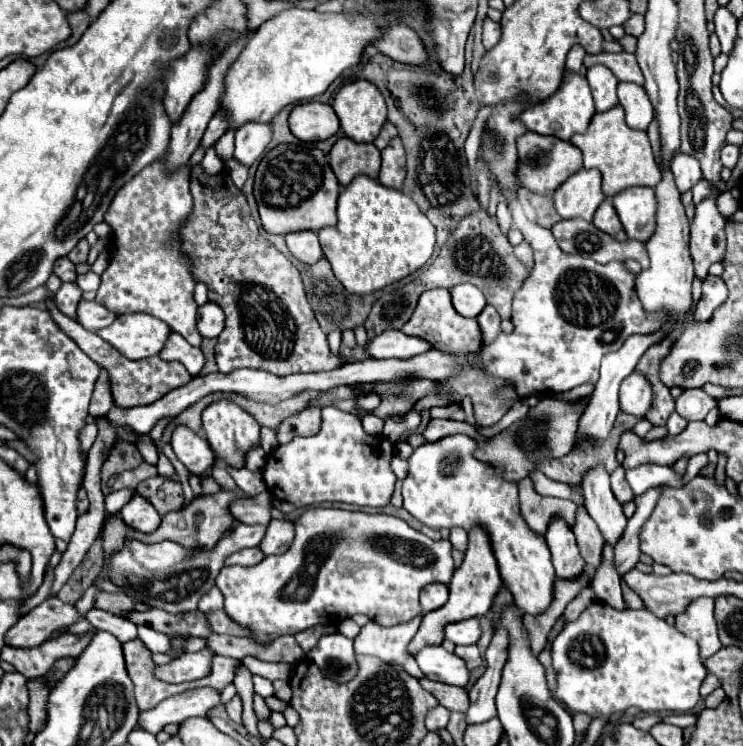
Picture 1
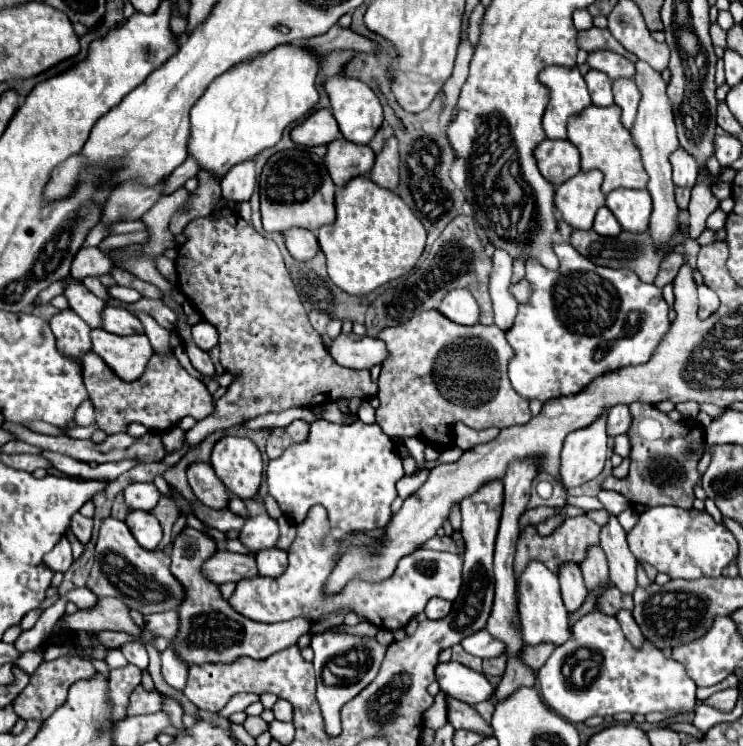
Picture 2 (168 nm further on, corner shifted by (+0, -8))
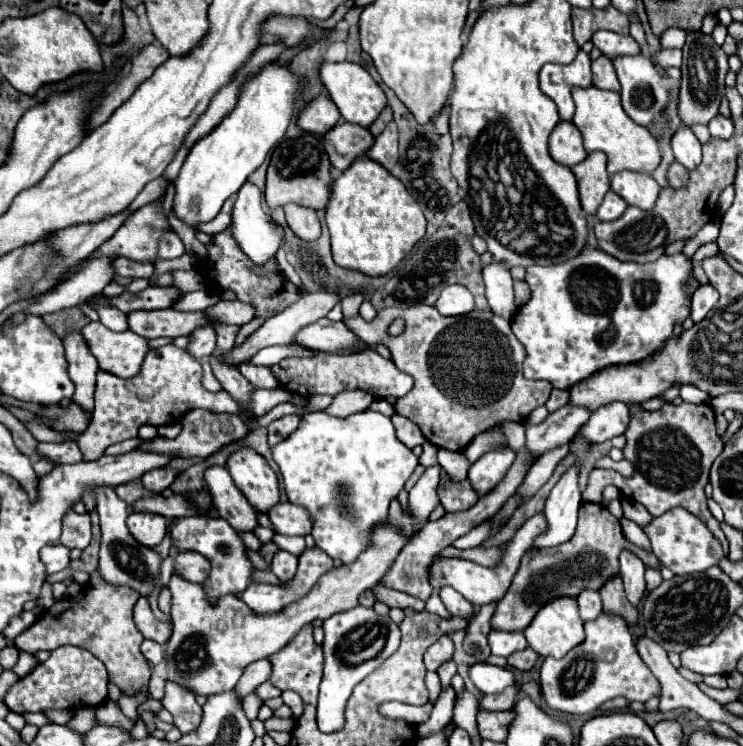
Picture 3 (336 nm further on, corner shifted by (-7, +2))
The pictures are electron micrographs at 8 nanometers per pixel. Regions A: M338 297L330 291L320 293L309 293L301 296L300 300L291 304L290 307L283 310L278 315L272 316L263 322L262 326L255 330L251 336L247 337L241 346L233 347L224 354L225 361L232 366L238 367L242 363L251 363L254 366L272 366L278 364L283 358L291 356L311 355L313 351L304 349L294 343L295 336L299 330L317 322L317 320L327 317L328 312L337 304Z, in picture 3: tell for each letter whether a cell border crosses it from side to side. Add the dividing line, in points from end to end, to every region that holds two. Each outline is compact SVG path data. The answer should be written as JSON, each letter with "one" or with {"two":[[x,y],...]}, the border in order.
{"A":{"two":[[293,343],[273,344],[263,347],[257,350],[246,362]]}}

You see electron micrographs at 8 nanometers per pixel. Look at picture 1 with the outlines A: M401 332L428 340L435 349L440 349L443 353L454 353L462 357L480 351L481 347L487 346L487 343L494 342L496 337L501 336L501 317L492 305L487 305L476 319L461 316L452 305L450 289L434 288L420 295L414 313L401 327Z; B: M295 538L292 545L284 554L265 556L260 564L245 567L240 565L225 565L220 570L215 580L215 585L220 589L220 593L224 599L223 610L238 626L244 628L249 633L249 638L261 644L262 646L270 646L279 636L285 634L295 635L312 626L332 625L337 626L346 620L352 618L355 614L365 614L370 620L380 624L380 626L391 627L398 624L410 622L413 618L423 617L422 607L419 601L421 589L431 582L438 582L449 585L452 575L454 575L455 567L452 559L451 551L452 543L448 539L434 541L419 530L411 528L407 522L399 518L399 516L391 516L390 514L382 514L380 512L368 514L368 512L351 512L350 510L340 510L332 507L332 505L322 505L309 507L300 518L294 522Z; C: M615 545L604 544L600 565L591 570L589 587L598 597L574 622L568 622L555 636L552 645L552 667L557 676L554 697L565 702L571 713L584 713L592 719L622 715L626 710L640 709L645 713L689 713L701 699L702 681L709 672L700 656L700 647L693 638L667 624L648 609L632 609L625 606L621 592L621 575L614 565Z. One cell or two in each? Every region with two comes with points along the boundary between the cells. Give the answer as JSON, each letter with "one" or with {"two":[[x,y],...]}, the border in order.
{"A":{"two":[[476,319],[479,333],[481,346]]},"B":"one","C":{"two":[[598,600],[605,601],[620,609],[626,608]]}}

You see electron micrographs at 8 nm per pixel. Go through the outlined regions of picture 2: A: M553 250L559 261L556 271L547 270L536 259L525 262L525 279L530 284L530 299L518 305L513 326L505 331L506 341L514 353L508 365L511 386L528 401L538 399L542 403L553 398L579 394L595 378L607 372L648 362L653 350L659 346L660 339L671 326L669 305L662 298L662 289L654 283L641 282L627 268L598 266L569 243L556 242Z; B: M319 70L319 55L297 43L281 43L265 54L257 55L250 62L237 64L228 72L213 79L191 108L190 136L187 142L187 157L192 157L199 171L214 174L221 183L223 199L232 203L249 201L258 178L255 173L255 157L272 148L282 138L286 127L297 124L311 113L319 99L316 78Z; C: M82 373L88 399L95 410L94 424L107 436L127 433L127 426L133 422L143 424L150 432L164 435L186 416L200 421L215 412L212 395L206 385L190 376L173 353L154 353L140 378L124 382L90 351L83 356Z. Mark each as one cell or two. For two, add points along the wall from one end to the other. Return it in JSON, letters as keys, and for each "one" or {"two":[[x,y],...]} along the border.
{"A":"one","B":{"two":[[254,159],[241,161],[234,165],[220,182]]},"C":"one"}

